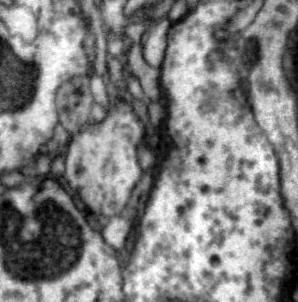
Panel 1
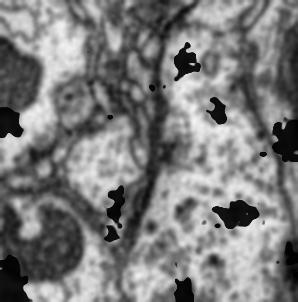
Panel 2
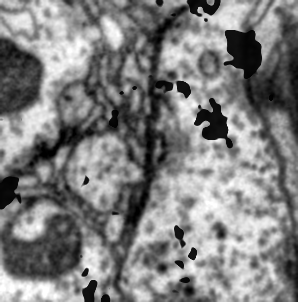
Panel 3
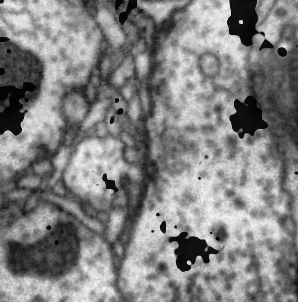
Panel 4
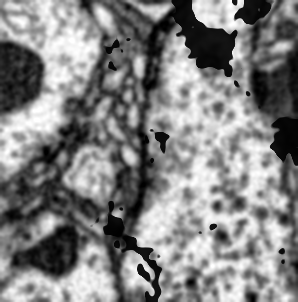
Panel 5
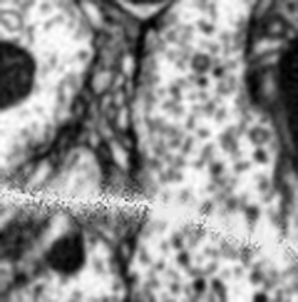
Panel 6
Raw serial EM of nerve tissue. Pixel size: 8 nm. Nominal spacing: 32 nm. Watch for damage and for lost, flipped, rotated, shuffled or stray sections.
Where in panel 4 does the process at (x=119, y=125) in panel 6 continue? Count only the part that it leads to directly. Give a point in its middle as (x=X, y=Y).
(x=135, y=114)

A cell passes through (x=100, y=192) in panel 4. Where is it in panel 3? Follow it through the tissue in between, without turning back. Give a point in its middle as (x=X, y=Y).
(x=100, y=167)

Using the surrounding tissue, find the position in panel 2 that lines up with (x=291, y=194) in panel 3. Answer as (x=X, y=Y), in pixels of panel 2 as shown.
(x=291, y=194)

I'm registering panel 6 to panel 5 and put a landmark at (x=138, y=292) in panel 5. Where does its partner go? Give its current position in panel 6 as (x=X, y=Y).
(x=147, y=294)

